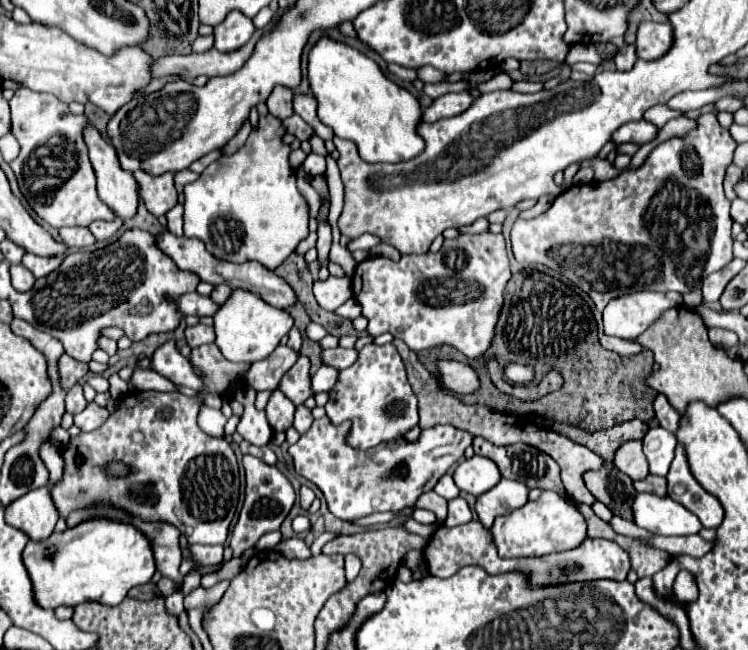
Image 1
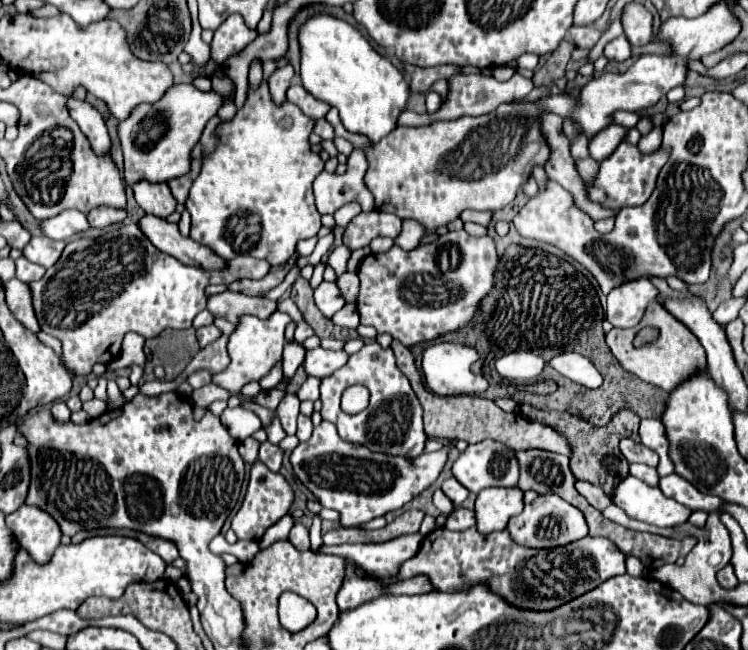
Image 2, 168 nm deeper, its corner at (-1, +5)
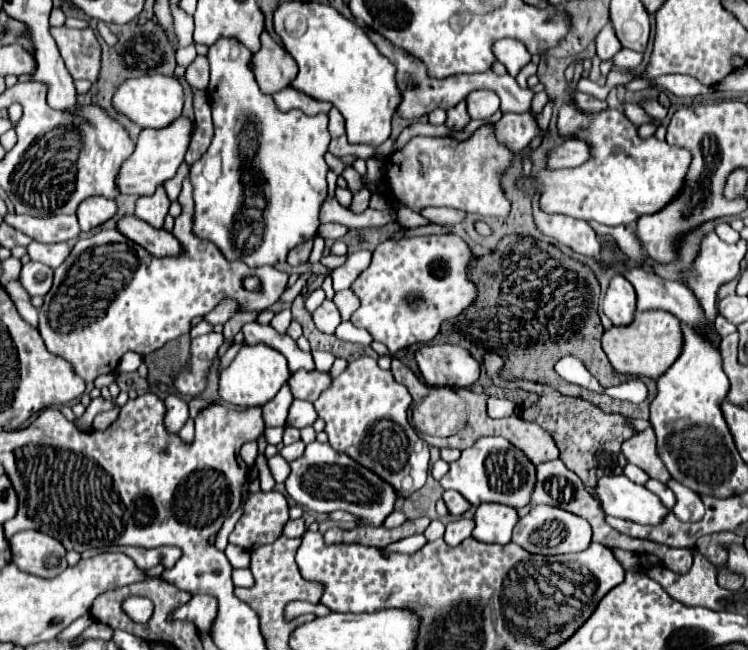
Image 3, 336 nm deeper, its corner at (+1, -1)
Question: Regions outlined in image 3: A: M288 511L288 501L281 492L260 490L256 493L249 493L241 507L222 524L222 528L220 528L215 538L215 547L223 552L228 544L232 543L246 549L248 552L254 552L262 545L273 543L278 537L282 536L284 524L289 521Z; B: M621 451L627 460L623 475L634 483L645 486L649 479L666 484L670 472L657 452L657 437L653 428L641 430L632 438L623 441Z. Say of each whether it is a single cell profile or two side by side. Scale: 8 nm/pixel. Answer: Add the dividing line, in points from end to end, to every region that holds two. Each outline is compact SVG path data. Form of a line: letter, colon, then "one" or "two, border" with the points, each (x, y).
A: two, border (242, 505), (242, 511), (229, 533), (229, 542)
B: two, border (627, 463), (630, 462), (639, 466), (650, 477)

